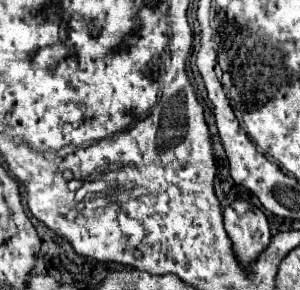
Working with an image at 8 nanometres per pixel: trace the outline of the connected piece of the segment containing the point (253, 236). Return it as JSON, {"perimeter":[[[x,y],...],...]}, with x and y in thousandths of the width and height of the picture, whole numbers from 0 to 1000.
{"perimeter":[[[780,690],[747,724],[747,779],[780,834],[780,869],[813,917],[833,917],[840,897],[853,897],[853,883],[893,848],[893,752],[827,690]]]}

